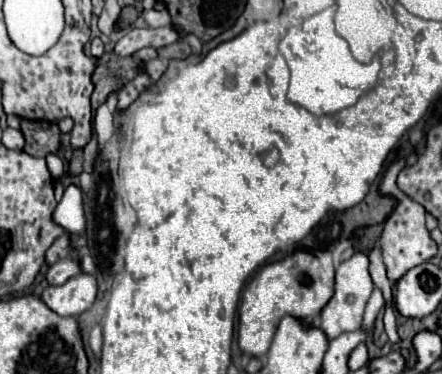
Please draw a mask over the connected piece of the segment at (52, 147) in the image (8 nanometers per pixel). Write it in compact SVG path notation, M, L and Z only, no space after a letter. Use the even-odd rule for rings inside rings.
M23 120L23 134L27 146L23 148L31 156L45 158L47 154L55 154L59 150L59 128L57 124L43 124L43 122L27 122Z

